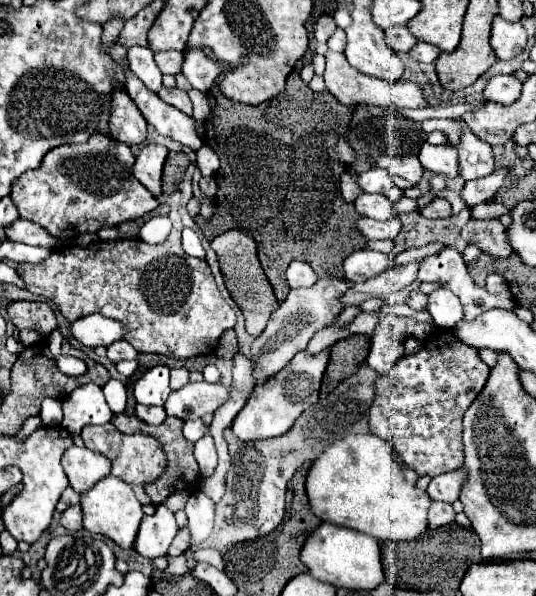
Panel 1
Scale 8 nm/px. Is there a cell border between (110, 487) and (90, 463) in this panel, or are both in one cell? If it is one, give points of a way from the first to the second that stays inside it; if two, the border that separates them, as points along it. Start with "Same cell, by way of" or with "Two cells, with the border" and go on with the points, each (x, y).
Two cells, with the border (80, 495), (88, 492), (99, 480), (110, 475)

